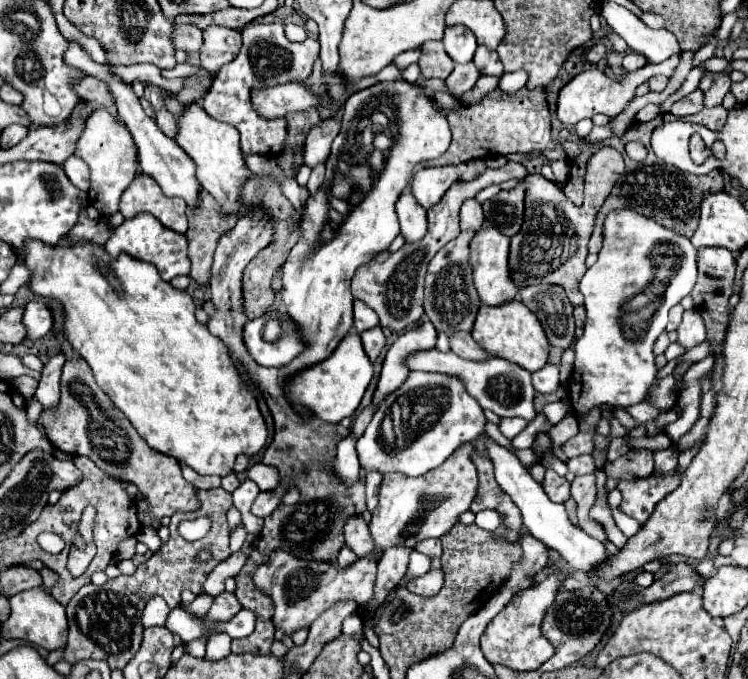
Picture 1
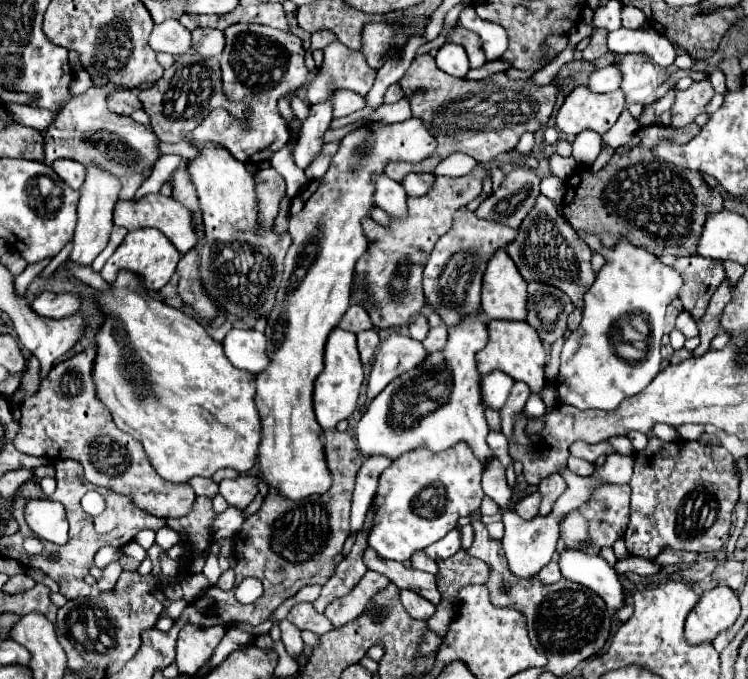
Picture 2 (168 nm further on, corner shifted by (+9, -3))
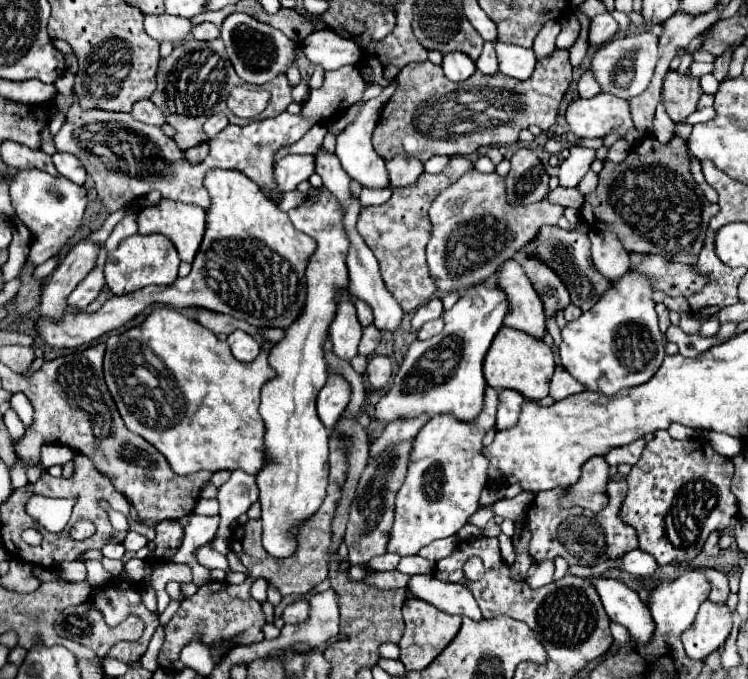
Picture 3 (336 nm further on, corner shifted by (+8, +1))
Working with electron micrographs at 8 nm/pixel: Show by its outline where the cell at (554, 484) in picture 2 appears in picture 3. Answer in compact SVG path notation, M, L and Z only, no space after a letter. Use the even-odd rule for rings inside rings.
M624 479L614 481L614 489L608 487L610 505L604 511L600 511L598 515L588 513L582 507L572 507L572 509L560 507L562 497L566 495L566 487L538 491L536 501L532 503L532 507L526 513L526 521L532 531L530 555L538 561L554 559L556 555L562 555L570 565L590 565L592 567L606 559L616 559L630 549L636 549L638 539L634 535L634 529L628 523L622 523L622 517L620 517L620 505L622 505L622 499L626 497L626 491L628 491L628 485Z

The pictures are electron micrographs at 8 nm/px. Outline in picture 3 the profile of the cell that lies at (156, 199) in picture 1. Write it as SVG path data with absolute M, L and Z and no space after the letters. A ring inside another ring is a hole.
M160 199L158 203L148 205L148 207L138 211L138 231L142 235L150 235L150 233L166 235L176 245L180 259L186 261L186 263L192 263L192 259L194 259L194 255L196 255L196 251L200 247L204 229L206 229L204 219L206 219L206 213L198 205L186 205L186 203L172 201L172 199Z

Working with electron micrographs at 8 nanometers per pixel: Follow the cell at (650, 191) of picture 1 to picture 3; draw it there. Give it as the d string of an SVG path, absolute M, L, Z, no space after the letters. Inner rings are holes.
M646 135L632 147L632 151L622 163L604 161L598 187L584 197L580 215L590 229L616 233L628 253L656 253L666 259L674 259L676 263L692 265L698 261L698 253L704 245L710 219L718 215L718 205L704 199L700 185L690 173L690 155L686 139L674 135L668 143L660 143L654 135Z

